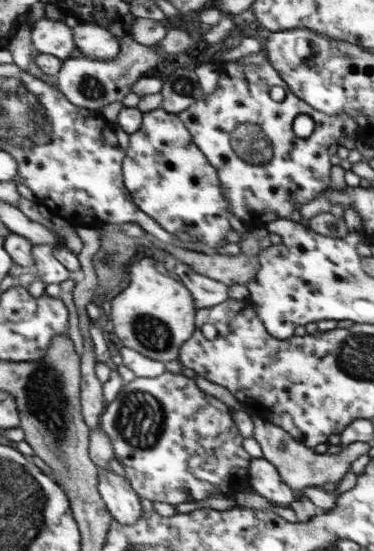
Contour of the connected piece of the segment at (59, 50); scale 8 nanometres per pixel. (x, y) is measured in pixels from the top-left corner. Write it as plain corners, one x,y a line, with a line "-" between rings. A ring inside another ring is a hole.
45,17
36,23
32,31
37,53
50,53
64,60
81,56
75,31
63,20

